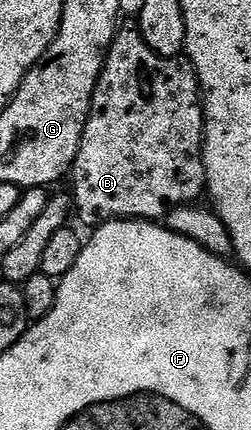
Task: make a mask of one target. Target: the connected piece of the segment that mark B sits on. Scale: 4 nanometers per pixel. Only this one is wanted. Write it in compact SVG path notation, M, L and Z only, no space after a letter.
M136 28L119 29L102 64L102 75L94 89L90 115L82 143L72 167L76 218L89 228L123 218L162 220L177 206L188 206L207 193L202 139L206 116L198 84L198 73L185 57L161 58L142 39Z

